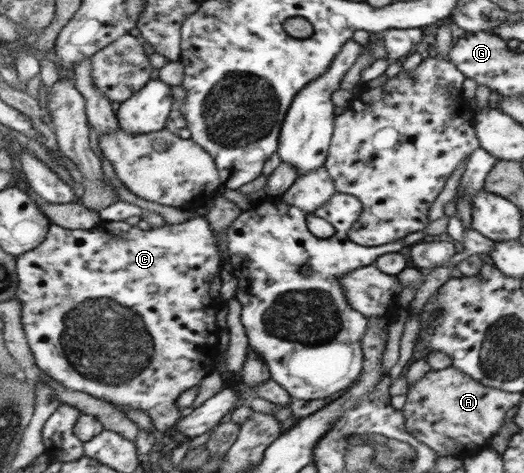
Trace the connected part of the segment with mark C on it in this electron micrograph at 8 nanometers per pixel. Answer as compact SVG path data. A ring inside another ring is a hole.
M194 217L179 224L168 224L151 230L141 230L137 225L125 221L100 221L92 229L70 230L52 224L46 240L28 253L18 258L18 300L22 303L22 326L30 350L36 360L36 366L46 375L62 384L63 387L90 393L90 396L108 401L116 408L130 407L143 410L153 421L153 426L160 432L166 432L181 420L180 408L175 405L176 399L193 386L197 386L204 376L216 370L219 352L221 328L217 325L216 316L220 303L210 296L210 279L220 274L222 257L218 241L213 236L211 226L205 217Z

